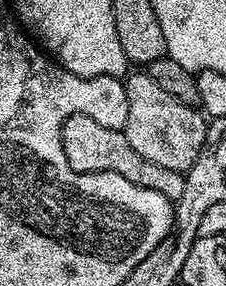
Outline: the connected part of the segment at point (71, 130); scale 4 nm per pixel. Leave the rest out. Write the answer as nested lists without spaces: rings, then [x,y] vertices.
[[[75,114],[65,119],[61,131],[61,143],[69,167],[77,173],[115,172],[139,187],[165,195],[165,199],[169,199],[172,203],[179,201],[185,191],[184,174],[171,171],[169,167],[160,167],[158,163],[145,159],[145,155],[140,155],[138,151],[133,151],[133,147],[129,147],[129,139],[122,129],[102,126],[87,115]]]

